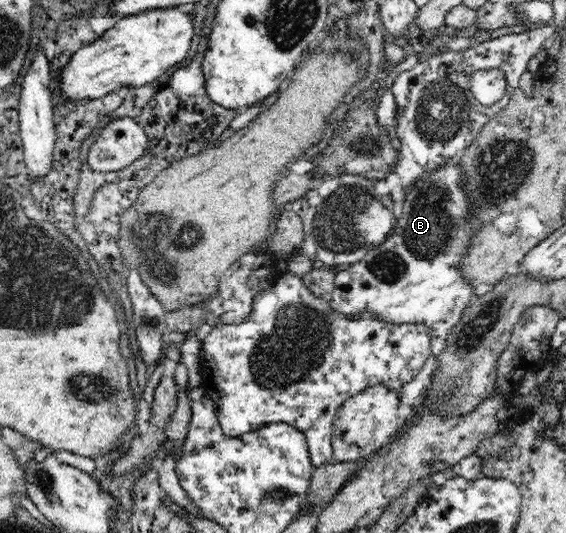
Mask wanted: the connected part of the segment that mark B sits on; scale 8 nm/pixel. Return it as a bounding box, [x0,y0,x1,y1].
[329,161,476,356]

